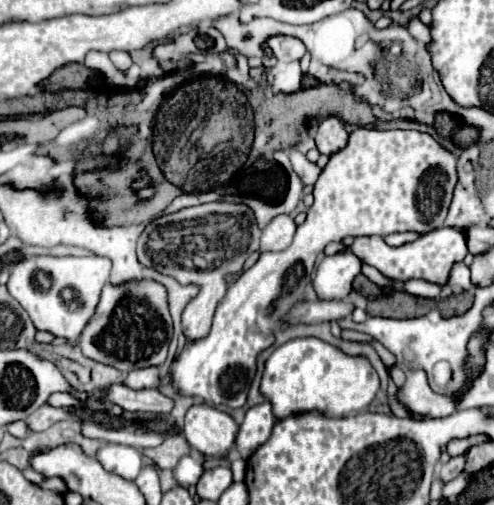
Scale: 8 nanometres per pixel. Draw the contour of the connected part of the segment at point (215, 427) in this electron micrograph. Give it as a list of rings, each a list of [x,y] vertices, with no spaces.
[[[196,403],[186,413],[184,437],[190,447],[206,453],[208,457],[228,453],[236,443],[236,433],[238,425],[234,419],[208,403]]]

